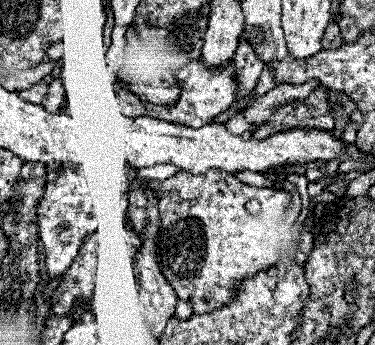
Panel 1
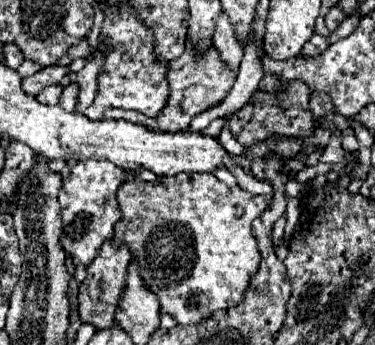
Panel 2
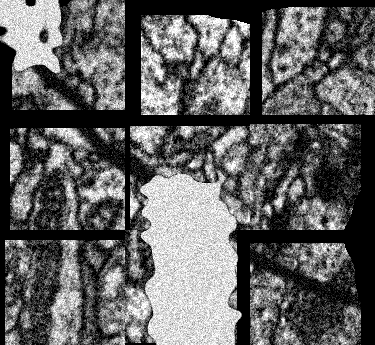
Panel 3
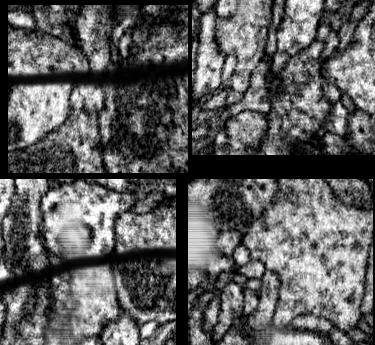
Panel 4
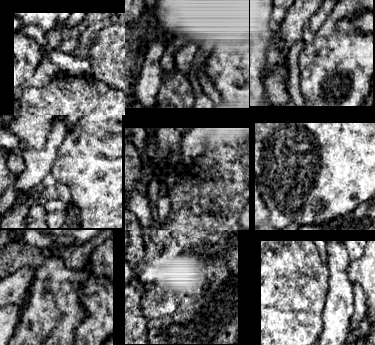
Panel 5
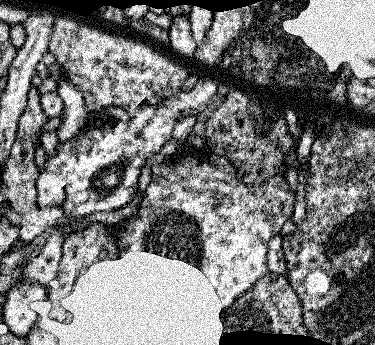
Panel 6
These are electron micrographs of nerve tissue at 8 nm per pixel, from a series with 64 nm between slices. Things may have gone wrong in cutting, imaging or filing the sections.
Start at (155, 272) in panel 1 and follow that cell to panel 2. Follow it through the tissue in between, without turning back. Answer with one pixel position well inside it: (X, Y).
(138, 314)

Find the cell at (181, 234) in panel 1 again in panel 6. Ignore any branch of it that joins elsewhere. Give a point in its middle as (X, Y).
(201, 239)

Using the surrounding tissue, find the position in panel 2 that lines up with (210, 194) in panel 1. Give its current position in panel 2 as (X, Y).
(200, 195)

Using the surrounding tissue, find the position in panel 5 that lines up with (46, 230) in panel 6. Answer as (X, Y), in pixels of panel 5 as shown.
(20, 250)

